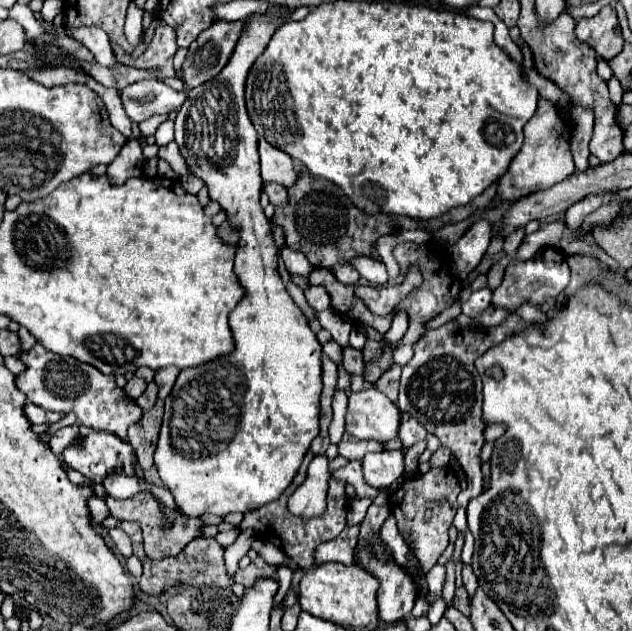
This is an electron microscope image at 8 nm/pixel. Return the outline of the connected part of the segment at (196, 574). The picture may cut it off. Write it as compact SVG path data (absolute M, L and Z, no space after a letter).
M108 516L101 524L103 527L114 528L120 527L132 541L133 554L140 558L142 564L144 564L144 574L140 578L140 590L144 594L150 594L150 596L160 596L162 592L166 592L170 586L176 586L176 584L188 584L188 586L194 586L194 588L230 588L232 584L240 582L242 586L250 586L252 580L256 576L276 576L276 566L270 566L268 562L264 562L262 558L256 558L246 570L236 570L232 576L228 574L226 570L226 564L224 564L224 546L220 546L216 542L216 538L198 538L198 540L192 540L178 556L174 558L162 558L162 560L150 560L147 558L143 548L142 531L137 522L119 520L112 516Z

